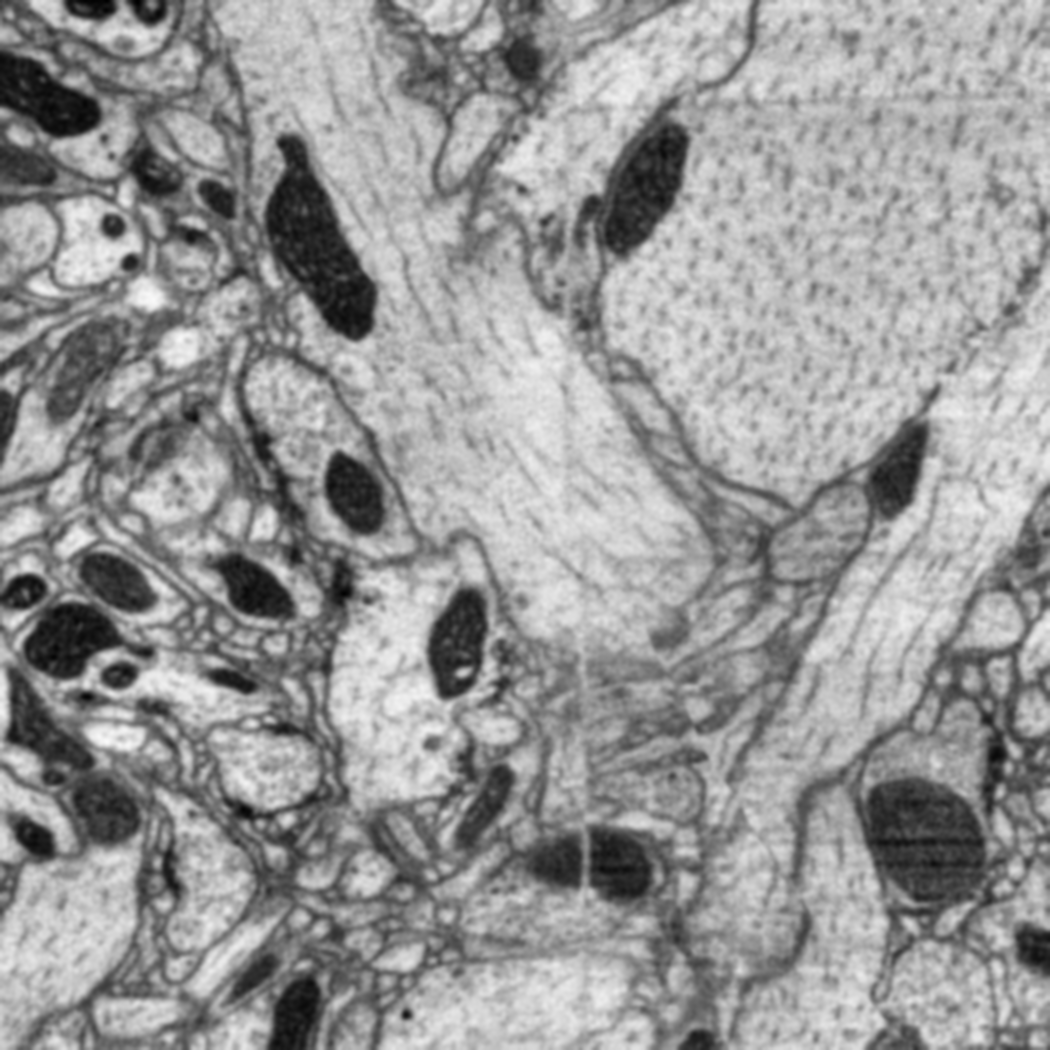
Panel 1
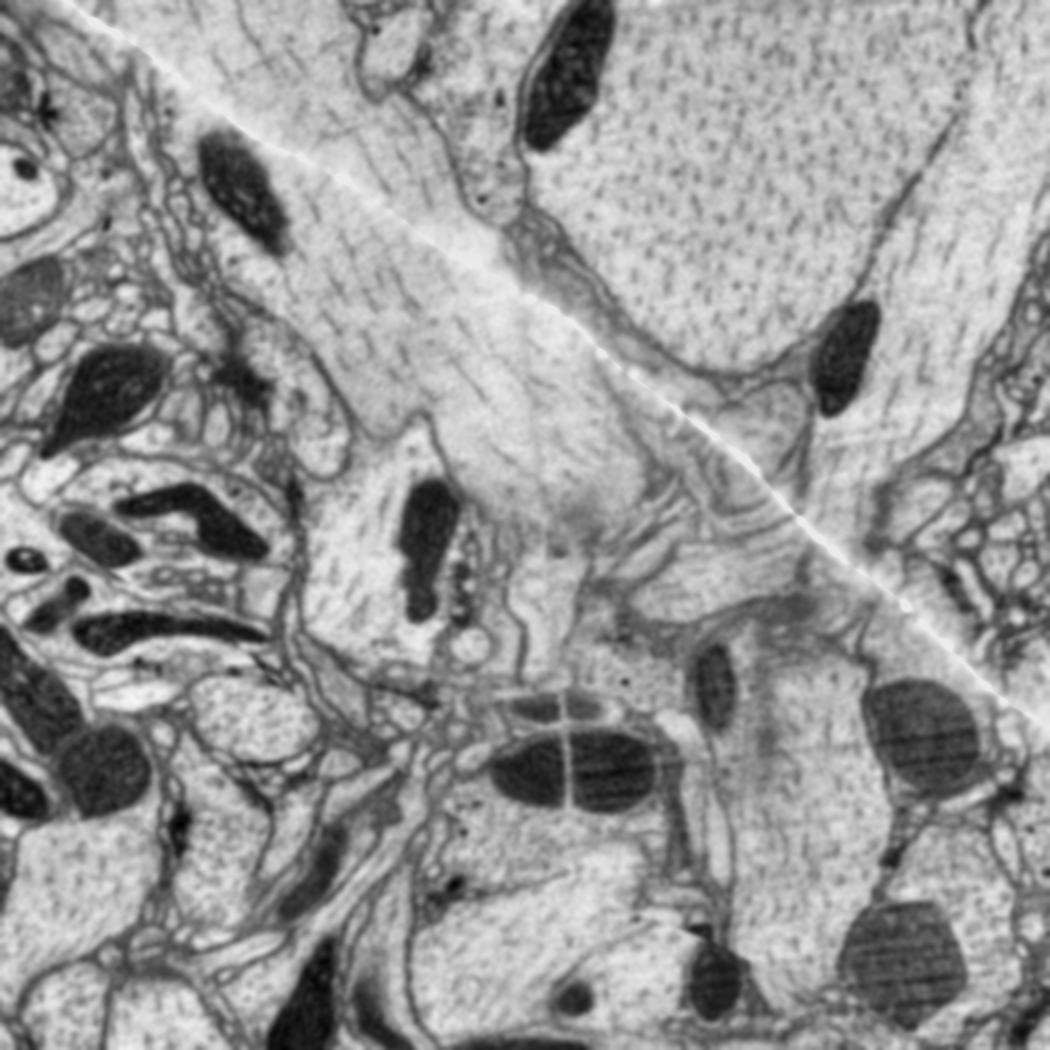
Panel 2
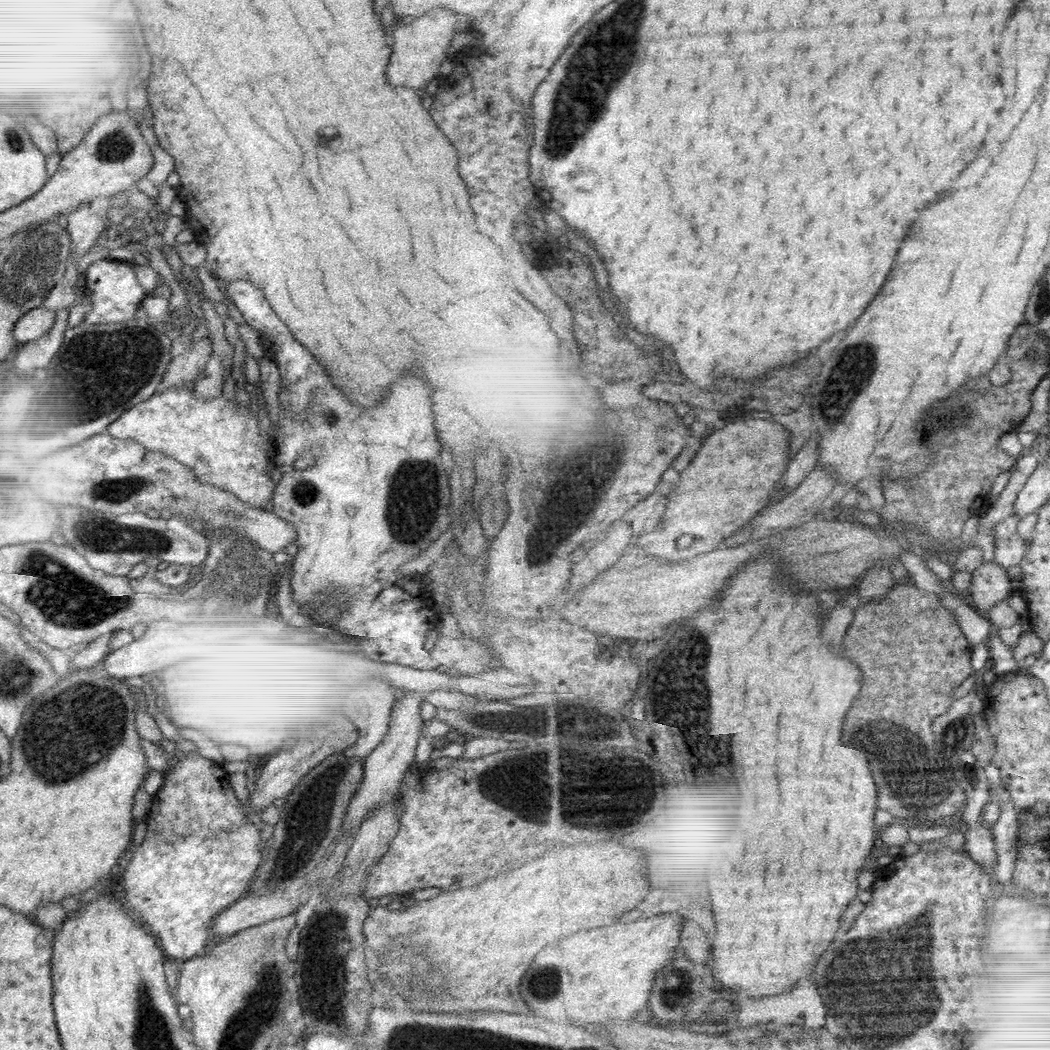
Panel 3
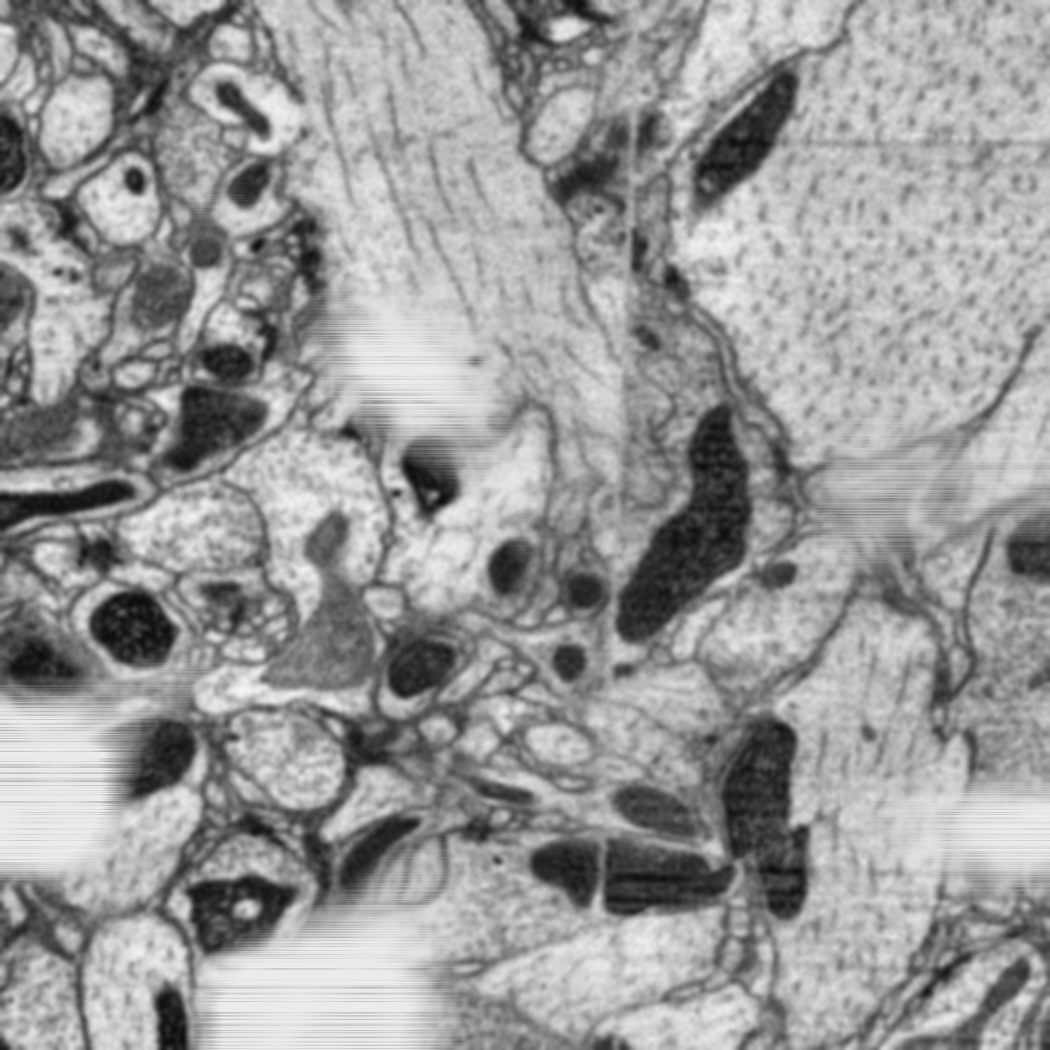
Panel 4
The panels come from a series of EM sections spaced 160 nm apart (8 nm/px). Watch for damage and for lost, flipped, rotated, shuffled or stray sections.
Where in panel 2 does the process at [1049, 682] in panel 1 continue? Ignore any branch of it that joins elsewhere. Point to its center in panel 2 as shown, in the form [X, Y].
[1013, 526]

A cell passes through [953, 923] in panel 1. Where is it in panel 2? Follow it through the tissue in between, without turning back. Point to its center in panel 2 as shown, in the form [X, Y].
[987, 788]

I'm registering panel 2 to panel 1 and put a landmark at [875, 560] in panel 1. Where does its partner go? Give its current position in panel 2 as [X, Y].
[828, 449]

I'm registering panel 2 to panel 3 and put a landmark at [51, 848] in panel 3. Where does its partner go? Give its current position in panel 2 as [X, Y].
[89, 874]

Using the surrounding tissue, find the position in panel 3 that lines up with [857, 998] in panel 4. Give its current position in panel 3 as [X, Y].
[800, 905]

